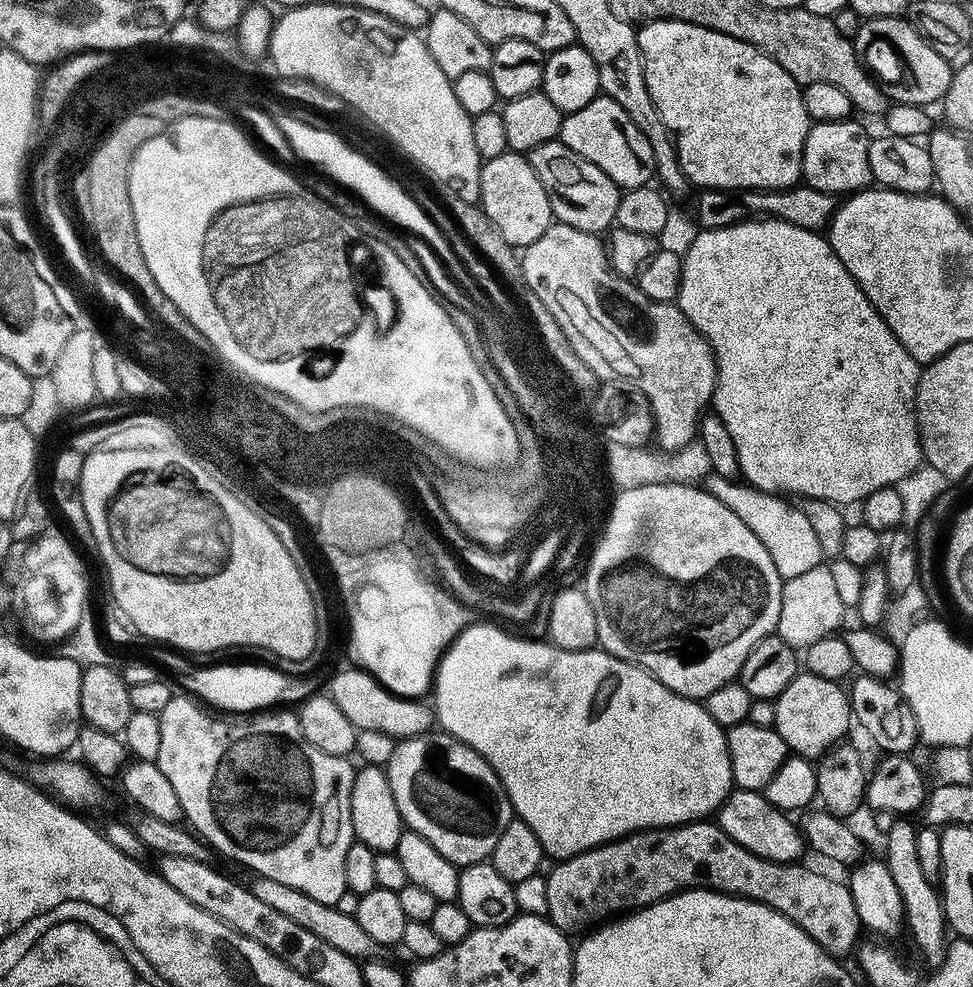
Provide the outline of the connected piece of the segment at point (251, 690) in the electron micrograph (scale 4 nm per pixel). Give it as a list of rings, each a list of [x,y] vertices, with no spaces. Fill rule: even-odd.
[[[263,663],[257,668],[220,668],[220,672],[200,672],[200,676],[188,680],[188,688],[196,688],[196,692],[200,692],[200,701],[209,709],[217,708],[212,710],[220,714],[235,714],[240,708],[256,708],[262,712],[272,709],[278,702],[303,702],[314,692],[310,681],[295,680]]]

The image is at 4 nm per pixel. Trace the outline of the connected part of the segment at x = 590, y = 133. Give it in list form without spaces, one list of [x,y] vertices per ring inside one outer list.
[[[598,98],[590,102],[586,110],[565,115],[559,143],[586,158],[586,162],[598,166],[598,170],[602,170],[602,174],[610,177],[622,190],[646,188],[657,179],[654,150],[646,134],[638,130],[630,114],[626,114],[626,110],[613,100]]]

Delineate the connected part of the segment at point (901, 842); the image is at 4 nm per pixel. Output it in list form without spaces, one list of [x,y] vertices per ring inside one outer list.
[[[897,819],[888,831],[888,852],[884,854],[885,863],[898,885],[899,893],[903,896],[905,921],[909,933],[912,932],[915,944],[926,958],[927,962],[938,968],[947,957],[948,935],[947,923],[944,919],[943,899],[937,887],[927,880],[920,865],[917,844],[918,830],[916,826]]]

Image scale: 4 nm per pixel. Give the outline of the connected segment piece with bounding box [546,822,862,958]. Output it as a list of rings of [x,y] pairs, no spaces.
[[[716,822],[637,832],[635,836],[591,848],[555,866],[546,876],[547,919],[565,934],[587,933],[621,914],[648,908],[685,890],[723,892],[726,896],[764,904],[797,924],[824,952],[837,958],[855,953],[862,933],[858,906],[854,906],[854,894],[847,883],[839,884],[820,872],[800,868],[804,866],[775,864],[758,858],[738,846]]]

